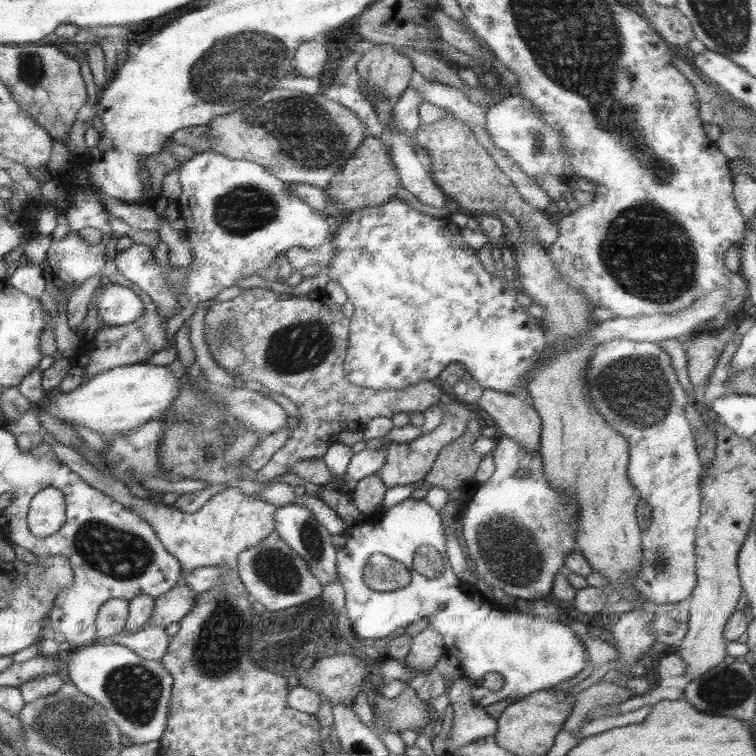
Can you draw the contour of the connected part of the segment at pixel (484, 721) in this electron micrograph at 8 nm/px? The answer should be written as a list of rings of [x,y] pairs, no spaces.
[[[458,673],[449,688],[452,722],[448,730],[449,752],[473,742],[475,738],[492,736],[495,732],[495,718],[491,718],[482,706],[476,705],[470,698],[470,683]]]

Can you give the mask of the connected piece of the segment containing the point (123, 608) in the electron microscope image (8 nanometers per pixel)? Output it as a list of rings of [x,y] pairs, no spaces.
[[[109,599],[99,608],[95,620],[95,639],[113,636],[124,629],[128,614],[128,601]]]

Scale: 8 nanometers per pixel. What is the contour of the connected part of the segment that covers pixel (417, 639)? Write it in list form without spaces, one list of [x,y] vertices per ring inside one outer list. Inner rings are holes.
[[[425,627],[411,637],[410,649],[402,661],[410,669],[430,672],[439,656],[444,653],[439,634],[432,628]]]

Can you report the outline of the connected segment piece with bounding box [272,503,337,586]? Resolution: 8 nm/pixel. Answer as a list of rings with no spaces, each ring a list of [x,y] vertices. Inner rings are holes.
[[[285,504],[273,512],[273,531],[289,546],[306,564],[311,575],[324,586],[336,578],[336,551],[330,544],[329,533],[315,521],[311,512],[303,504]]]

